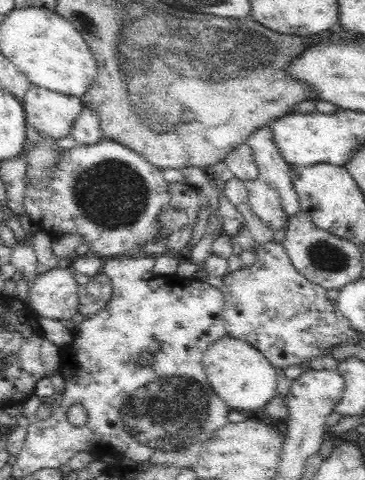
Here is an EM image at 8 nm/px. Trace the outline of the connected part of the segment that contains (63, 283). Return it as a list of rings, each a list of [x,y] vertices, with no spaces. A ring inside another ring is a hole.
[[[60,265],[35,277],[30,284],[23,302],[41,318],[69,320],[77,314],[79,299],[78,284],[73,279],[73,271]]]

